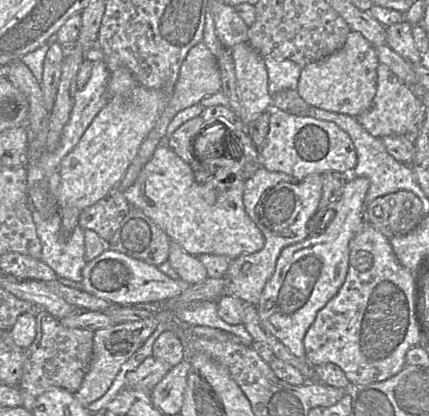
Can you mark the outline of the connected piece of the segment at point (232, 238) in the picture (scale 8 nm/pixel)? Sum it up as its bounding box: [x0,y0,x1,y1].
[123,124,265,260]

